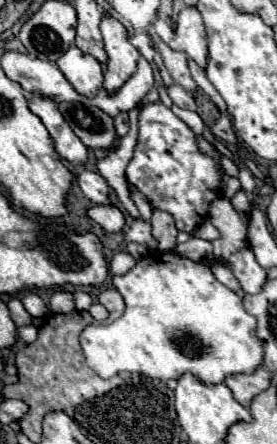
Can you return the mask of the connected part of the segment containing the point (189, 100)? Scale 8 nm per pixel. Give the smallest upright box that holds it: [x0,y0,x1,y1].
[167,84,195,110]

